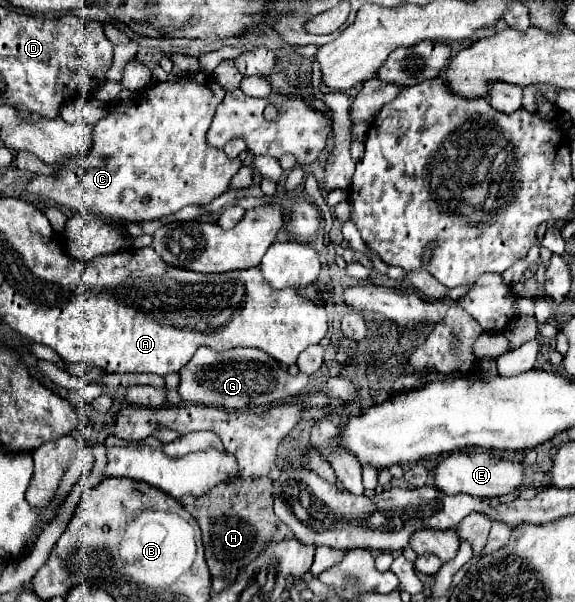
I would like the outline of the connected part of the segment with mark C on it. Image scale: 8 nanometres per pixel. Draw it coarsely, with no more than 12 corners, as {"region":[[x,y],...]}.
{"region":[[155,81],[31,195],[133,223],[229,189],[225,89]]}

